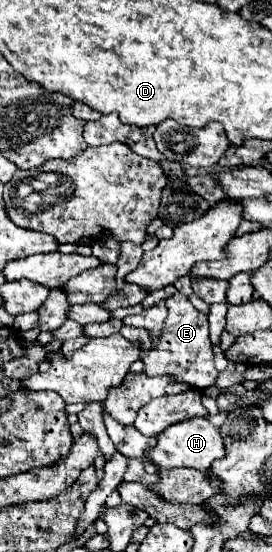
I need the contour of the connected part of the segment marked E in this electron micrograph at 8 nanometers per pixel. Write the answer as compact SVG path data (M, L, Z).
M176 292L166 300L168 318L162 330L160 344L154 346L148 354L142 354L144 372L148 376L172 376L180 382L190 384L192 388L208 388L216 384L218 370L214 368L214 352L208 338L208 314L198 312L184 294Z

